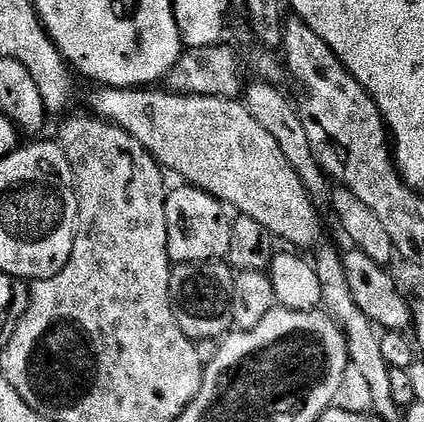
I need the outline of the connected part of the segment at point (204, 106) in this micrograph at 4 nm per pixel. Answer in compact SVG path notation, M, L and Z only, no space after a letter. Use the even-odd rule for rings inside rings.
M96 88L92 94L91 113L98 118L103 118L105 122L113 122L118 128L122 128L130 136L134 136L134 140L138 140L138 144L142 144L142 148L146 148L148 153L160 163L165 171L173 170L189 186L196 186L200 190L205 190L210 196L214 196L225 206L231 208L237 215L249 218L250 220L258 220L258 224L262 224L262 228L266 228L273 239L289 242L289 247L300 248L296 246L312 246L320 238L320 214L316 211L316 206L312 203L312 198L308 195L308 190L304 187L304 182L300 179L298 171L292 167L293 159L289 157L275 140L274 136L270 136L265 128L254 120L243 101L233 100L231 98L219 98L218 96L202 96L201 94L174 94L167 89L156 90L160 88Z

